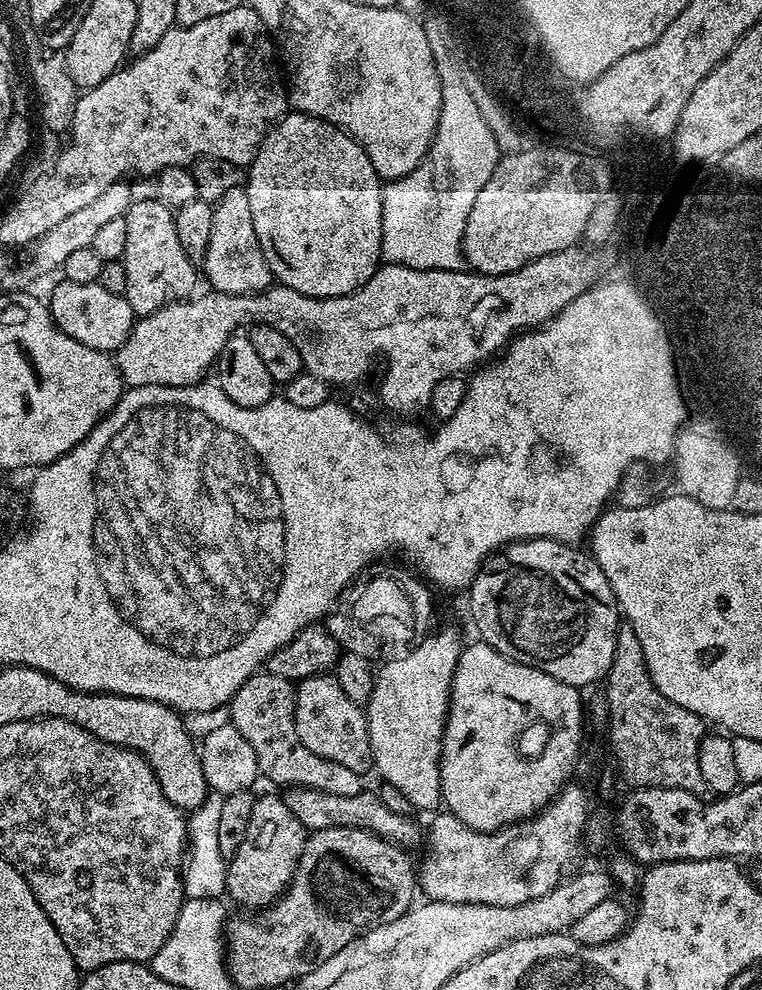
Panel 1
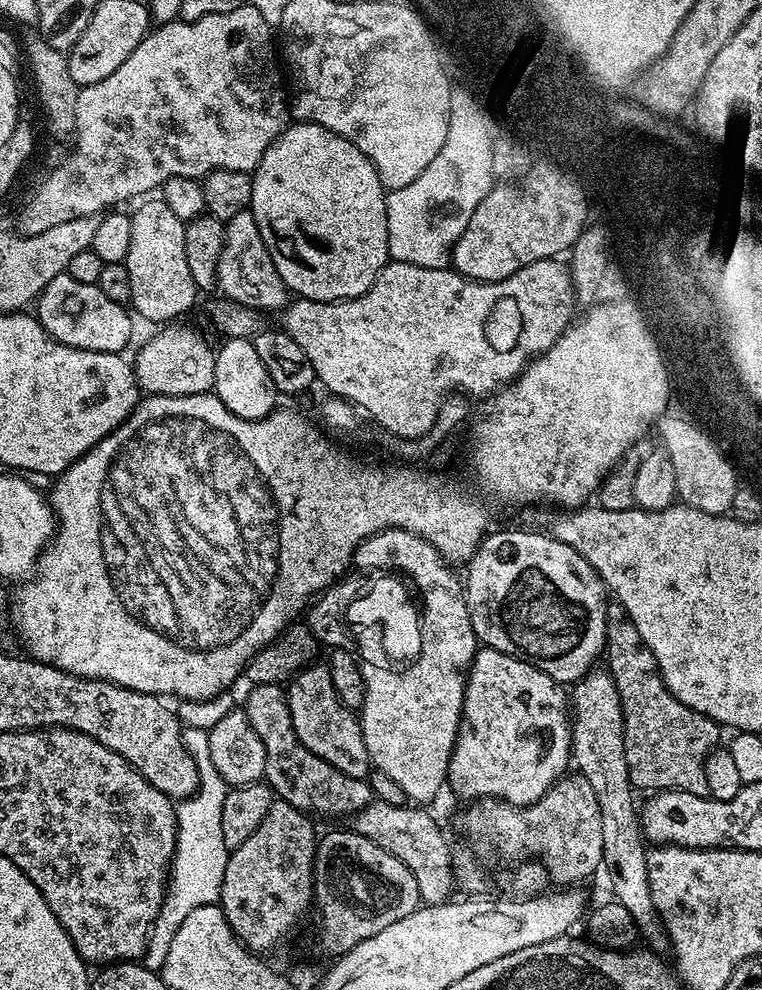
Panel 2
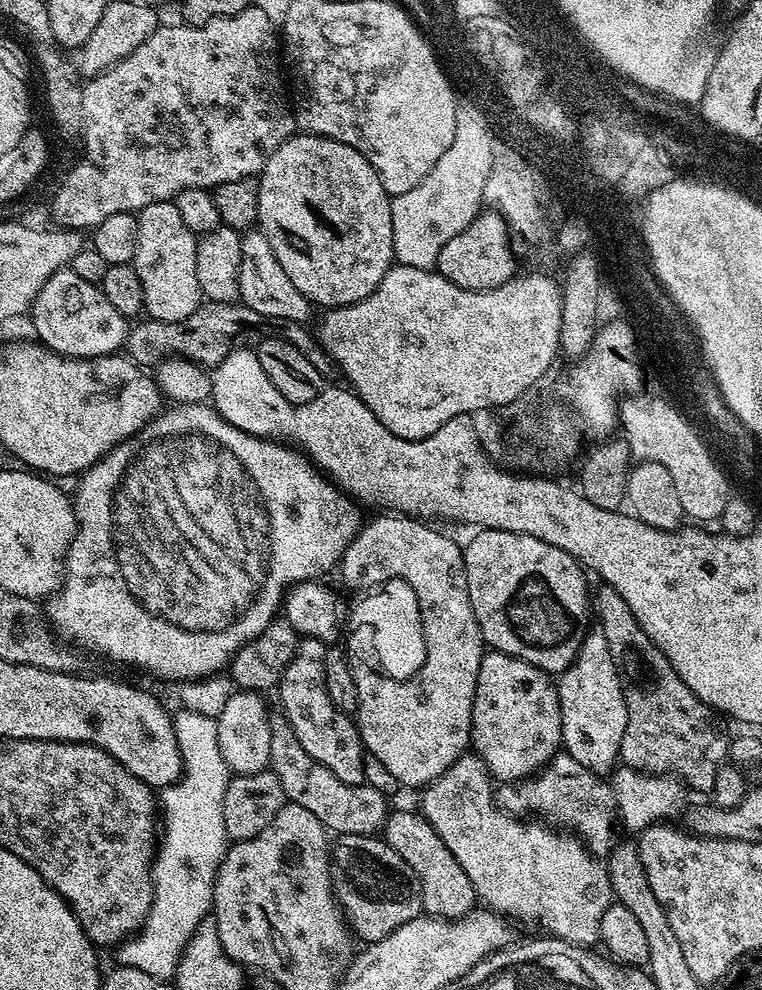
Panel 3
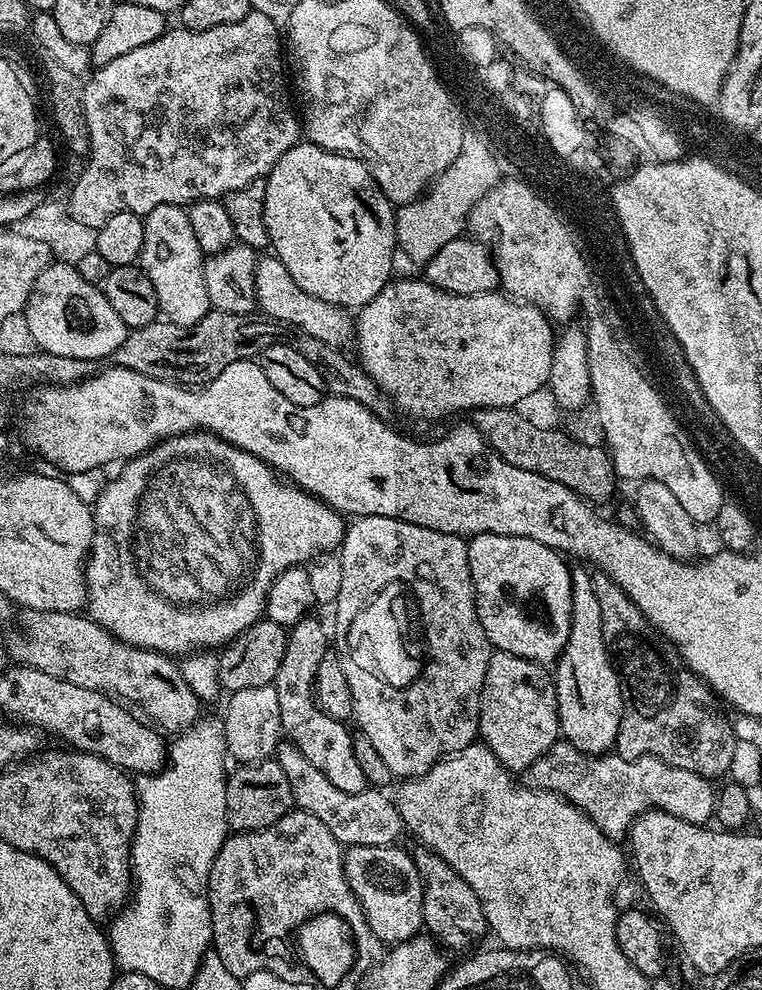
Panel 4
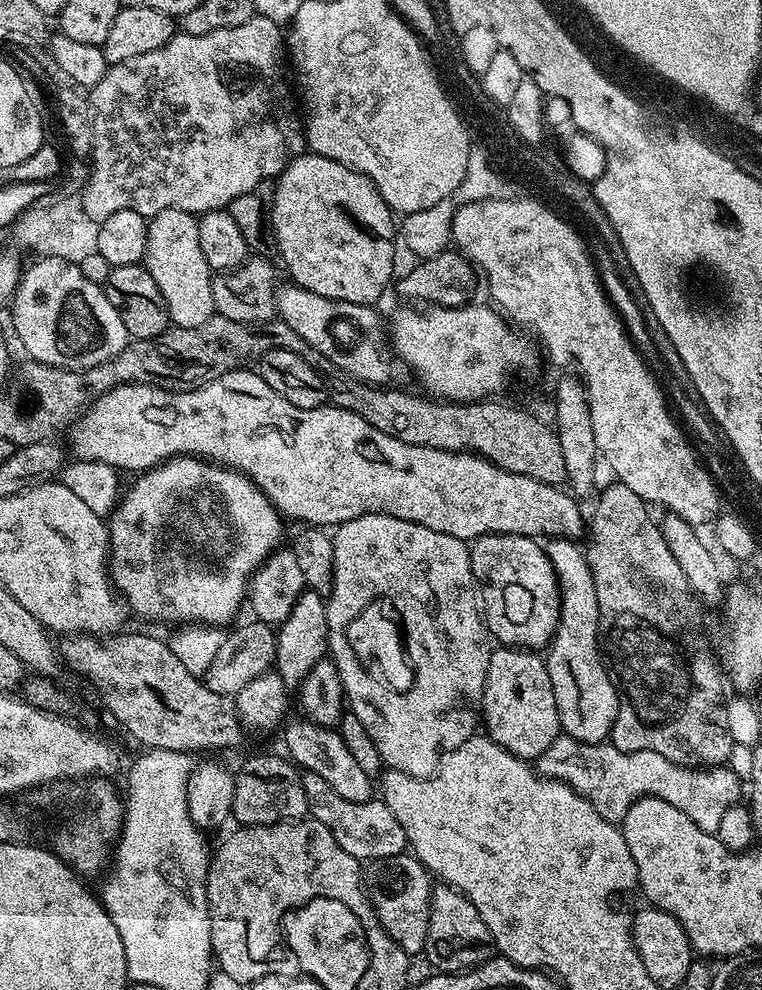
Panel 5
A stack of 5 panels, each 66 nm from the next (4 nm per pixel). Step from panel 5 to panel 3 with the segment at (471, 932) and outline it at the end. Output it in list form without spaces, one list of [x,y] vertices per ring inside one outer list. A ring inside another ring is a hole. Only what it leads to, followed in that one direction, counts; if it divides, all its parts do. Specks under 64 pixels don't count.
[[[415,811],[396,812],[384,821],[382,839],[384,843],[398,854],[412,871],[415,883],[420,883],[420,904],[425,913],[438,920],[457,920],[477,907],[478,897],[470,878],[466,878],[466,870],[458,866],[458,860],[445,846],[436,833]]]

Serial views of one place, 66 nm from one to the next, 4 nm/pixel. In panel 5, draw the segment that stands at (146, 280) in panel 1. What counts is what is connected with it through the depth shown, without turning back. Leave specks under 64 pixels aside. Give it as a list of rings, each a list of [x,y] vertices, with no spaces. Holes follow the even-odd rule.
[[[162,210],[148,222],[146,234],[146,254],[143,265],[150,270],[162,298],[166,298],[169,321],[177,328],[202,326],[216,311],[213,271],[208,267],[202,246],[198,242],[198,219],[186,210]]]

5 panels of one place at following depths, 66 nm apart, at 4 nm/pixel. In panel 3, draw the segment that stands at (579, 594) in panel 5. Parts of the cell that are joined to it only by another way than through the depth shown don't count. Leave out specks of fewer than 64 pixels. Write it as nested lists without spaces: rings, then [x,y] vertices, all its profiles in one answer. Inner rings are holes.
[[[592,630],[585,636],[576,655],[576,661],[565,672],[559,673],[556,693],[560,699],[563,751],[572,756],[574,762],[582,762],[582,766],[586,766],[596,775],[607,777],[617,767],[620,760],[622,734],[626,734],[628,711],[620,672],[610,654],[610,646],[606,642],[603,632]]]

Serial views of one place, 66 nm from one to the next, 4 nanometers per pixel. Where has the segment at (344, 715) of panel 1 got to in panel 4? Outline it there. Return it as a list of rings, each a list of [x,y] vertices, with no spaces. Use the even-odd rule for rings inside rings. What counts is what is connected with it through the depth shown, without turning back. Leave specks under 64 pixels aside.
[[[308,614],[287,629],[286,654],[282,654],[274,681],[278,690],[280,727],[283,735],[306,758],[306,762],[322,770],[322,774],[326,774],[326,778],[330,778],[338,790],[346,790],[346,794],[358,794],[369,785],[358,766],[358,758],[354,758],[353,733],[348,732],[349,725],[345,721],[330,718],[330,714],[322,711],[316,702],[318,666],[322,666],[322,658],[330,651],[330,644],[323,622],[315,620],[313,616]]]

